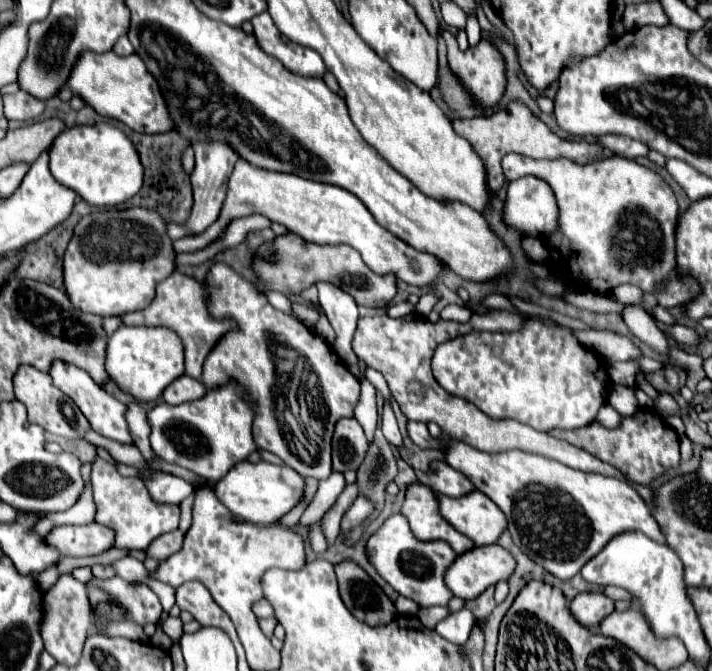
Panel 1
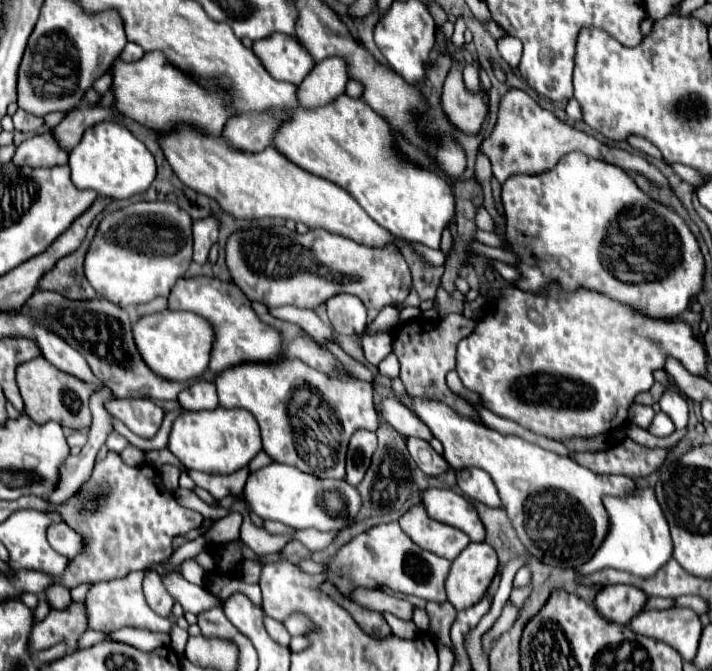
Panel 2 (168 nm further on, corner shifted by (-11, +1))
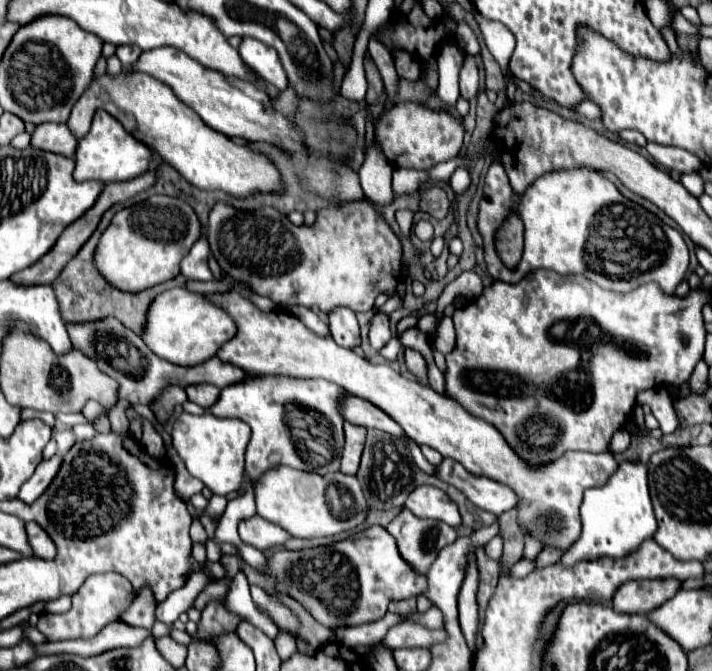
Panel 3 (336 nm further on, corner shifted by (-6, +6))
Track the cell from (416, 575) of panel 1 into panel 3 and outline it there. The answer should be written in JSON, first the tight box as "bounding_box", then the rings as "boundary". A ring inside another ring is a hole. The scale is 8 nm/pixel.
{"bounding_box":[266,526,426,630],"boundary":[[[372,526],[356,538],[312,550],[276,550],[266,558],[266,576],[274,578],[274,588],[300,602],[322,626],[336,630],[360,626],[382,618],[392,600],[418,596],[426,590],[426,578],[416,574],[398,554],[394,538],[382,528]],[[320,604],[334,618],[322,620]]]}

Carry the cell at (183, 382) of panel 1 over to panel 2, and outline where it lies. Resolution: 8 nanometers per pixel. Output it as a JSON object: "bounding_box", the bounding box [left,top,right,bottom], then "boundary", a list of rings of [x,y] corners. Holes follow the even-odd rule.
{"bounding_box":[179,379,219,411],"boundary":[[[199,379],[191,387],[185,387],[179,393],[179,405],[187,411],[203,411],[203,409],[215,409],[219,405],[217,401],[217,389],[213,381]]]}

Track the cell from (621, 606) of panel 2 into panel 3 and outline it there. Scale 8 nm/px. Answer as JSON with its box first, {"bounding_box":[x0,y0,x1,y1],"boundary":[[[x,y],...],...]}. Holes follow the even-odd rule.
{"bounding_box":[612,578,682,614],"boundary":[[[676,578],[630,580],[626,586],[620,586],[618,594],[614,594],[612,606],[616,612],[624,614],[648,614],[670,600],[680,590],[680,584],[682,582]]]}

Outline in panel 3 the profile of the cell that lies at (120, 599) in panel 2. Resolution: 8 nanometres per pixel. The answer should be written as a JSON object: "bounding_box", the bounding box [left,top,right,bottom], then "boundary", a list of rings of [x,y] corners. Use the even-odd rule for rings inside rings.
{"bounding_box":[38,574,132,642],"boundary":[[[94,574],[90,576],[80,592],[72,600],[72,608],[66,614],[40,614],[38,630],[48,642],[68,640],[68,638],[92,638],[106,624],[114,622],[132,604],[132,586],[126,578],[118,574]]]}

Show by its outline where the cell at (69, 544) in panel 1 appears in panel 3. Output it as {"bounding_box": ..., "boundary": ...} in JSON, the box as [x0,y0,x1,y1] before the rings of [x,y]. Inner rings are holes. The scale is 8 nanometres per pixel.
{"bounding_box":[26,522,56,560],"boundary":[[[28,522],[26,532],[28,532],[28,538],[30,538],[30,548],[34,550],[34,558],[52,560],[56,556],[54,542],[50,540],[50,536],[36,522]]]}

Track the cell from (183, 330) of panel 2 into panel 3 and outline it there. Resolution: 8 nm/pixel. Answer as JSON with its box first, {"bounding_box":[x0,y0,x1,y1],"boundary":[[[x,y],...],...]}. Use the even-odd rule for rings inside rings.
{"bounding_box":[144,288,236,366],"boundary":[[[170,288],[150,304],[144,342],[154,354],[168,362],[178,366],[196,366],[198,362],[206,362],[216,356],[222,344],[234,338],[234,334],[236,326],[226,310],[220,310],[220,306],[212,304],[202,294],[190,292],[188,288]]]}

